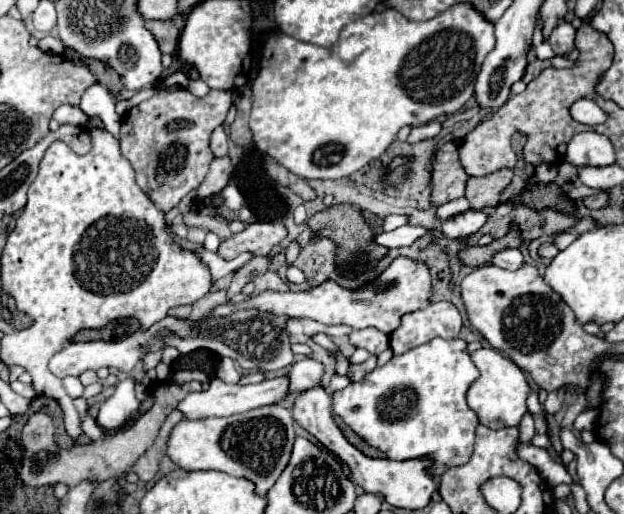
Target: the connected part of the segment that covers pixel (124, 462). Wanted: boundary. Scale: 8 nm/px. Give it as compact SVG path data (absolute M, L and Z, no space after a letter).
M162 382L158 386L150 386L150 392L154 394L154 404L132 426L128 426L120 432L114 432L114 434L104 434L100 440L96 440L94 444L88 444L88 446L76 444L72 450L62 450L56 446L54 434L52 434L52 418L48 414L38 412L38 414L30 416L30 420L22 428L22 448L24 448L22 468L20 468L22 482L26 486L34 486L34 488L56 486L62 482L68 488L72 488L84 480L90 480L96 484L96 482L104 482L110 478L120 478L154 444L158 430L160 430L164 418L170 414L170 410L174 410L186 394L198 392L198 390L202 390L200 382L186 382L186 384Z

